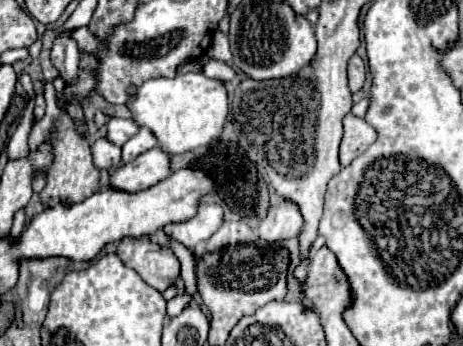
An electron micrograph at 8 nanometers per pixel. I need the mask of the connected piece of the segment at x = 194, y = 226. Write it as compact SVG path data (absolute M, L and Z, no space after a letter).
M199 203L199 211L185 223L171 223L165 227L167 237L183 243L187 249L195 249L207 241L223 223L223 209L211 203Z

